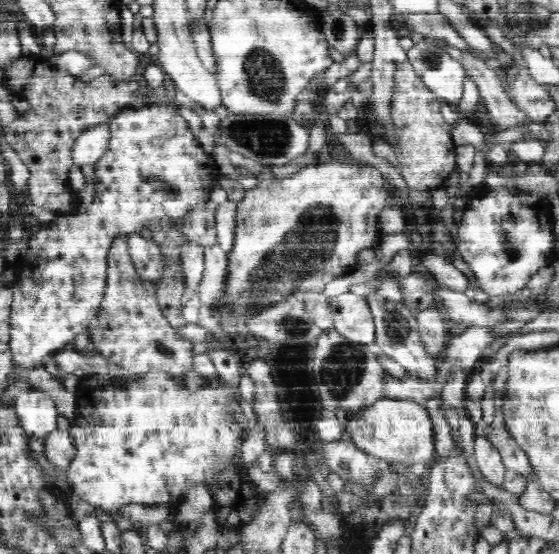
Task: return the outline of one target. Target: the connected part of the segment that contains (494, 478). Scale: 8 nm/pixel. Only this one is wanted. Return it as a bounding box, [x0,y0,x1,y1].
[475,433,508,490]

